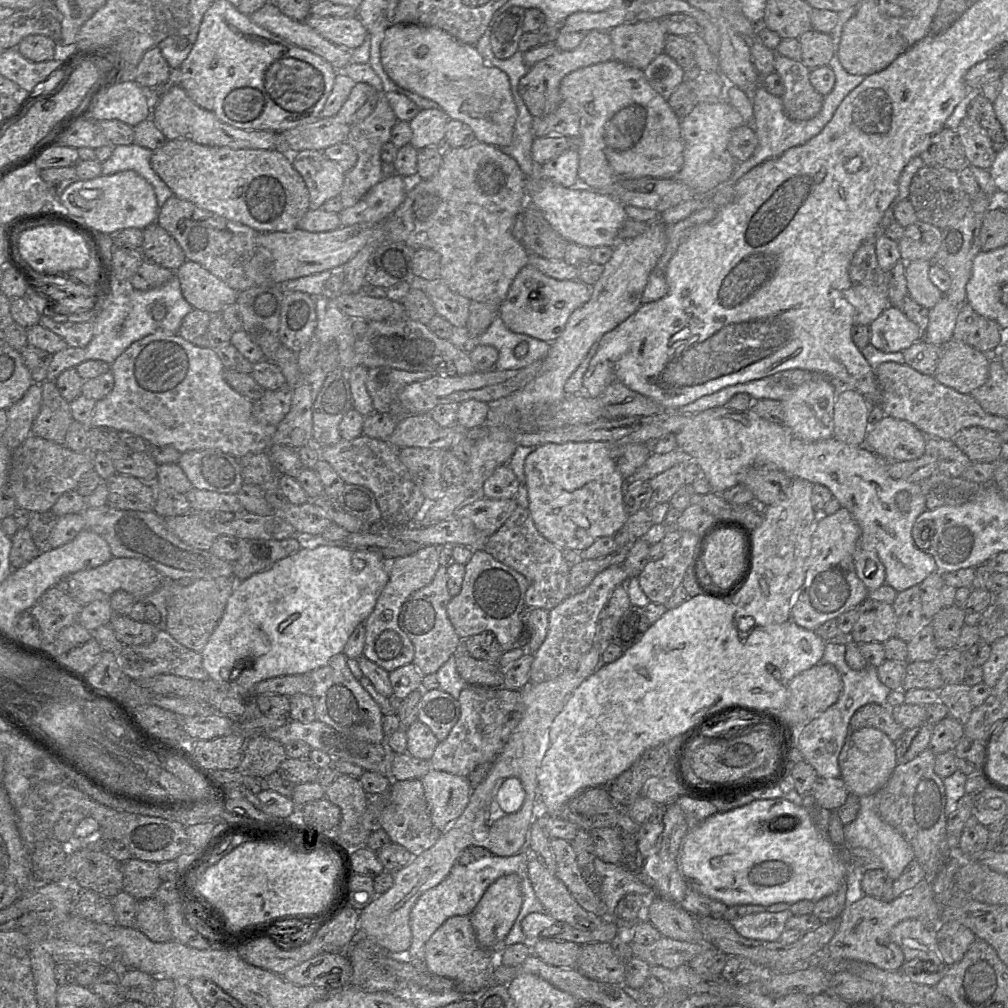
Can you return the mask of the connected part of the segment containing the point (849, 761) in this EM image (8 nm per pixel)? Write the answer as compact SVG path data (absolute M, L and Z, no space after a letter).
M862 728L851 732L838 756L838 765L849 794L858 797L875 795L886 784L897 766L894 742L875 728Z

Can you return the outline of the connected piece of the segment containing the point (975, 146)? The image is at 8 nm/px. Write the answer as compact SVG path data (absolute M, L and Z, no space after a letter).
M966 115L957 128L957 134L969 165L989 170L997 153L979 124Z

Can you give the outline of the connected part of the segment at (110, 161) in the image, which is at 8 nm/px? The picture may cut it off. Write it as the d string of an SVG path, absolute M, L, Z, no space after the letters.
M137 144L114 146L111 156L101 164L102 175L111 175L120 171L133 170L154 189L158 210L173 193L154 172L150 165L153 151Z

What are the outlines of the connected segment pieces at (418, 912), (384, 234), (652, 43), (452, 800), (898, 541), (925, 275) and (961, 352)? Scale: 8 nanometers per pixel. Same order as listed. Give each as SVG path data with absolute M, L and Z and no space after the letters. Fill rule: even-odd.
M521 850L515 855L501 857L490 854L482 857L470 864L461 865L456 863L448 876L437 886L425 891L415 902L410 912L410 928L412 933L412 942L408 949L407 957L412 960L422 960L425 952L425 946L433 933L449 918L454 916L470 916L474 908L482 898L486 889L498 878L517 874L521 880L522 906L519 915L513 924L512 929L503 941L503 946L526 942L522 931L523 919L531 913L544 912L543 906L538 900L528 878L528 861L530 859L529 850Z
M474 142L468 146L460 148L443 148L442 162L436 173L428 179L416 179L408 181L408 188L406 190L405 198L397 209L390 214L385 220L379 223L378 227L373 232L373 241L367 243L360 249L348 262L343 266L343 273L345 278L345 292L359 293L360 288L365 282L365 272L370 254L375 247L385 242L398 242L406 244L413 249L427 248L439 254L439 275L441 279L448 285L448 287L455 293L469 299L470 301L490 303L499 306L506 297L508 289L519 270L528 264L529 252L523 247L522 243L517 241L512 233L511 226L514 218L519 213L522 213L527 202L526 192L526 178L520 170L517 162L509 155L505 154L502 148L489 145L482 142Z
M643 20L613 27L609 31L613 59L644 69L664 52L667 32L658 20Z
M431 769L420 779L433 825L445 831L465 810L472 787L467 777Z
M724 406L709 408L695 413L689 422L675 434L677 448L692 457L703 471L712 492L721 494L739 483L739 473L751 466L769 467L784 472L790 478L799 478L827 487L841 507L846 508L860 526L859 548L873 551L885 569L885 584L898 593L920 585L930 574L937 571L934 559L918 549L912 538L912 527L917 517L926 511L925 497L917 482L892 478L886 461L864 446L853 446L831 437L826 440L806 442L792 435L783 425L764 420L752 411L738 412ZM899 492L910 494L910 510L902 513L896 506Z
M915 260L906 263L905 269L908 295L929 310L944 296L944 293L929 278L929 270L932 264L933 261Z
M952 338L940 346L940 359L933 377L959 393L971 394L987 381L989 365L981 351Z

